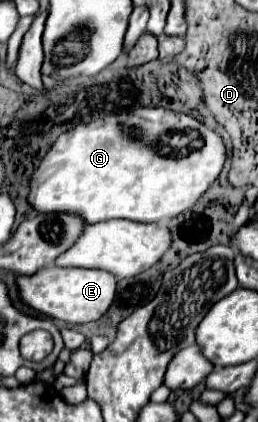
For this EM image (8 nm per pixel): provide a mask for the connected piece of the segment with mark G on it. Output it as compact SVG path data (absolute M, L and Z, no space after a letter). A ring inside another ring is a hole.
M137 108L133 110L133 118L97 118L91 120L89 124L79 124L75 128L65 130L47 150L47 154L41 158L39 166L33 170L29 178L29 194L27 202L29 206L39 212L39 214L51 214L51 212L67 212L67 214L77 214L83 218L85 224L95 224L111 218L127 218L133 222L161 222L167 218L175 218L187 210L193 208L193 204L201 198L201 194L209 188L209 184L219 176L221 168L225 162L225 146L223 140L209 130L205 124L197 122L195 118L173 112L167 108ZM155 116L155 124L147 124L147 118ZM127 126L133 126L137 138L133 140L129 132L125 132ZM193 128L199 132L203 138L203 148L197 152L191 152L189 156L183 158L169 158L161 156L159 152L153 150L153 144L157 138L165 132L171 130L185 130Z

